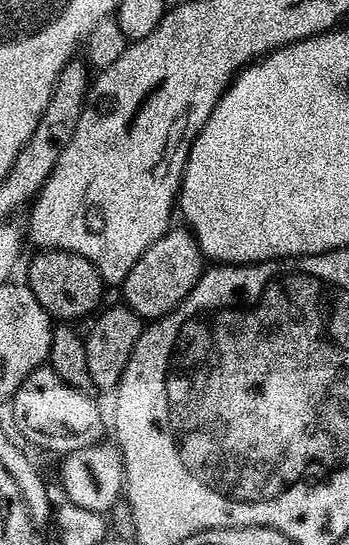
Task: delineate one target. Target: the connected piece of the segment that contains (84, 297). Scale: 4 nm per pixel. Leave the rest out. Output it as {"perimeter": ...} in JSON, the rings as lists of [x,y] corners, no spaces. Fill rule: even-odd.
{"perimeter":[[[42,250],[37,255],[31,262],[24,280],[39,300],[40,306],[55,321],[78,322],[81,316],[88,315],[101,302],[104,281],[88,258],[57,250]]]}

